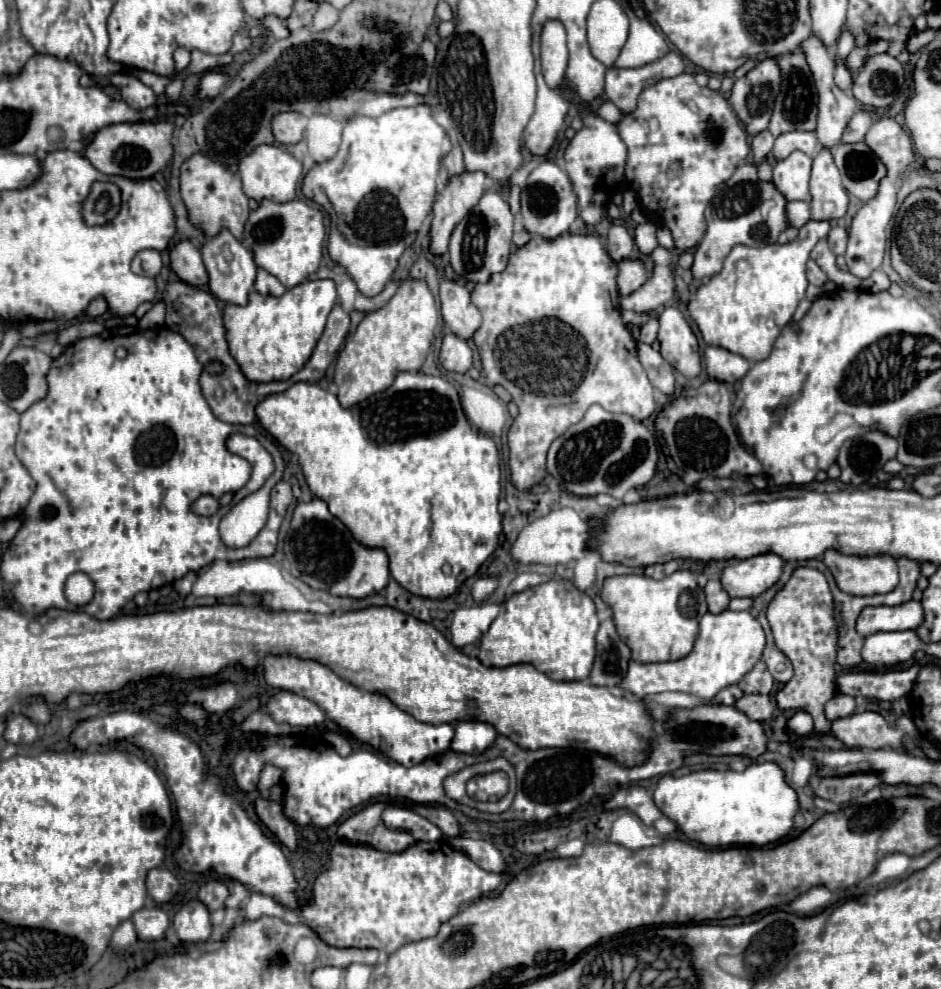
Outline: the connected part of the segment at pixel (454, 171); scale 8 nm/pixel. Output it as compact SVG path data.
M454 145L454 149L444 157L442 167L446 169L448 177L452 175L462 175L464 173L464 163L462 163L462 151L458 145Z

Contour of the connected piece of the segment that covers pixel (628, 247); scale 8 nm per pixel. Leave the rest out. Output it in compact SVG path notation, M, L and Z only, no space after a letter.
M612 224L607 237L606 249L608 255L616 262L631 257L634 250L633 237L624 226Z

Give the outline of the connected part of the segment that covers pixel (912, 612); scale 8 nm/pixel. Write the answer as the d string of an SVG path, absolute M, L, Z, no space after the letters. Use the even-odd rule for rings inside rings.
M908 601L898 607L866 607L856 621L856 631L862 637L878 631L912 631L922 621L924 609L918 601Z

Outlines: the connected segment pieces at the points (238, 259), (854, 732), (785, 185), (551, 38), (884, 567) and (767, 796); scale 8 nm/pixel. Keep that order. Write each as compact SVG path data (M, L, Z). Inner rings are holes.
M220 231L218 237L208 239L202 245L202 257L204 257L204 265L206 265L208 275L210 275L208 287L210 287L212 295L216 295L216 299L220 299L224 303L246 305L248 293L250 293L254 279L256 279L256 263L254 263L252 251L248 251L238 239L234 239L234 235L230 231ZM222 251L226 251L226 269L224 269L224 263L220 261Z
M862 711L832 723L832 735L846 745L856 747L900 747L904 735L918 737L918 731L912 719L902 717L896 727L888 727L886 719L876 711Z
M792 151L786 159L774 165L772 169L774 187L788 201L806 201L806 199L810 201L810 191L808 191L810 167L812 167L812 157L808 157L802 151Z
M548 21L542 29L542 73L552 89L564 87L568 63L566 31L560 21Z
M828 549L822 559L832 571L838 587L850 595L888 593L898 583L898 565L890 555L850 557Z
M752 763L740 773L702 769L684 777L664 775L656 783L652 799L682 833L708 847L768 845L788 835L798 815L796 793L776 763Z

